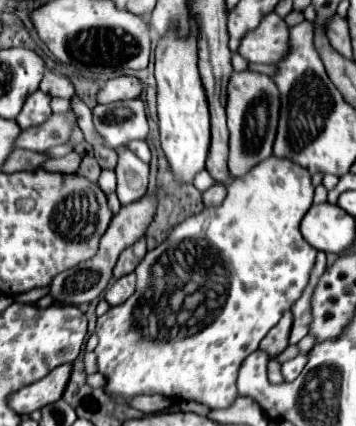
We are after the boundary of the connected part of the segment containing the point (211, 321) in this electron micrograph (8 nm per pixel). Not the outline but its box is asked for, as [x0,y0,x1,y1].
[94,157,316,409]

